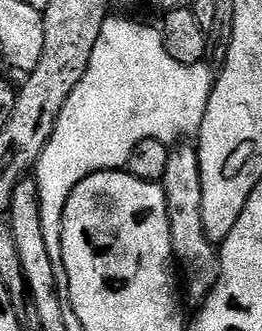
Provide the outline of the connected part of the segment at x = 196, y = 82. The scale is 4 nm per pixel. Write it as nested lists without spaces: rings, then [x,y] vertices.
[[[109,16],[102,24],[86,76],[70,92],[70,100],[66,100],[58,116],[54,136],[50,136],[34,167],[40,193],[42,236],[46,236],[46,249],[54,264],[54,281],[58,284],[58,300],[62,300],[64,314],[72,312],[70,280],[66,280],[66,264],[62,264],[62,216],[70,192],[86,176],[127,167],[130,152],[142,140],[153,138],[176,144],[191,139],[188,138],[191,134],[199,135],[214,81],[214,70],[208,65],[207,61],[193,66],[178,64],[166,52],[164,35],[157,27],[155,30],[116,16]]]

